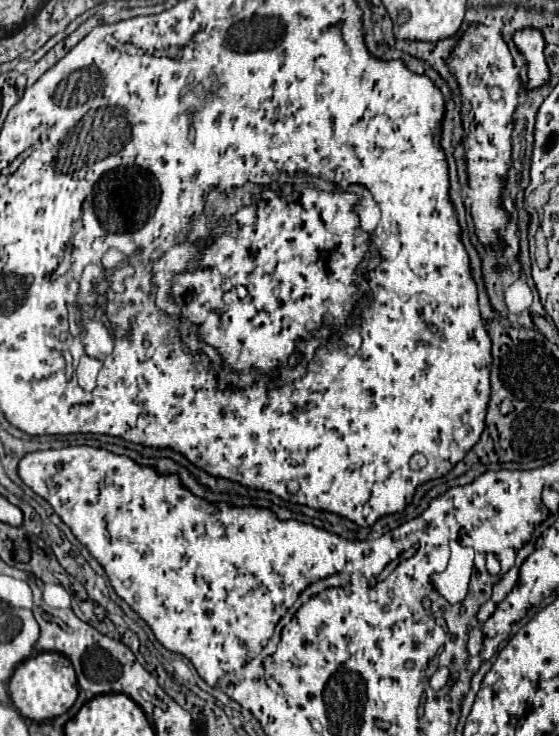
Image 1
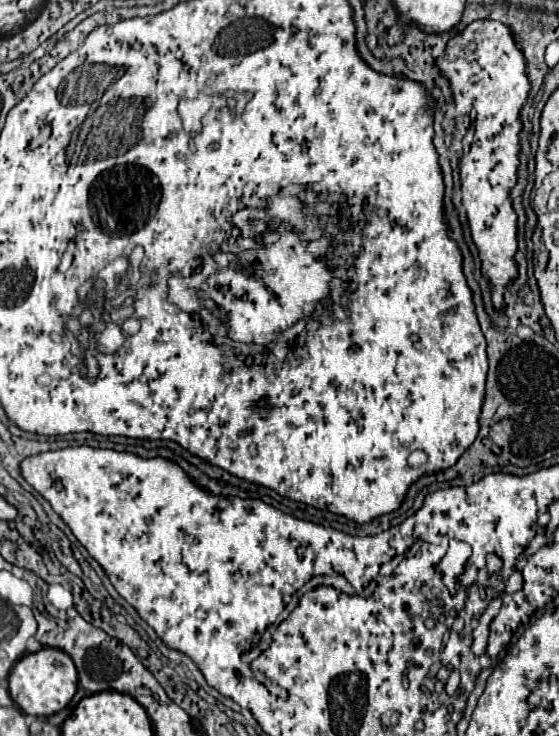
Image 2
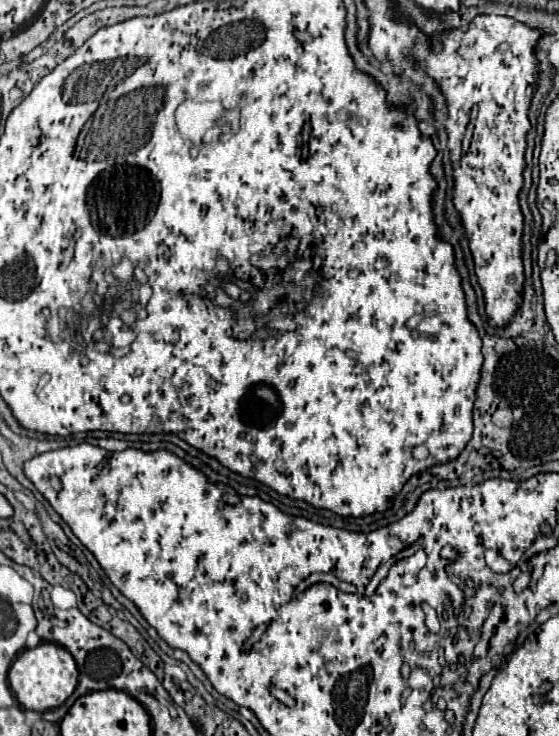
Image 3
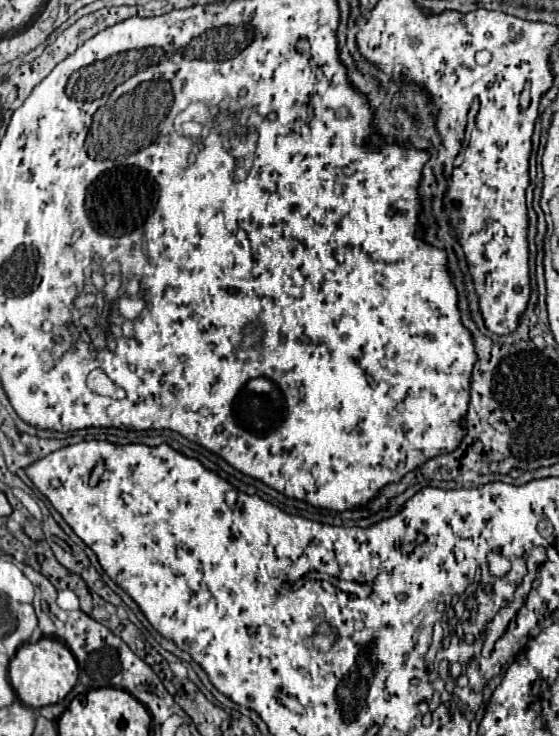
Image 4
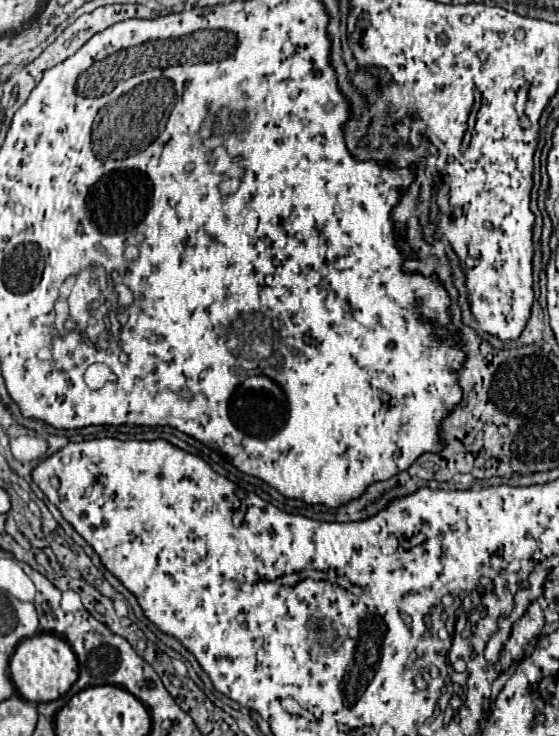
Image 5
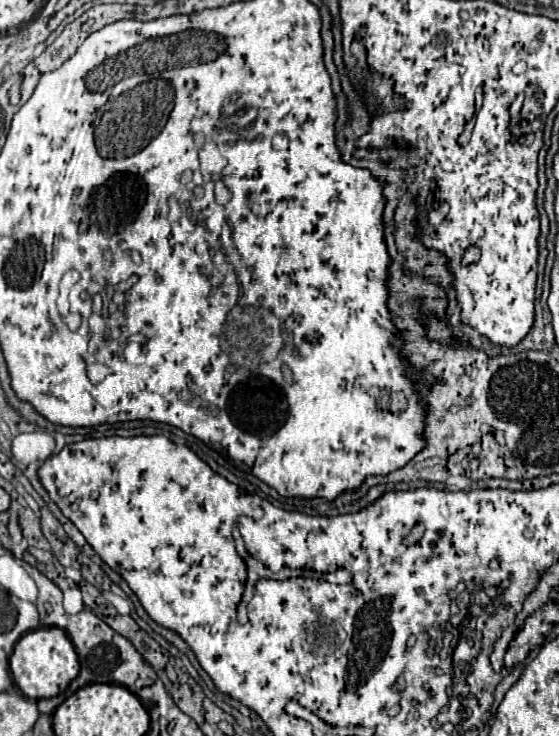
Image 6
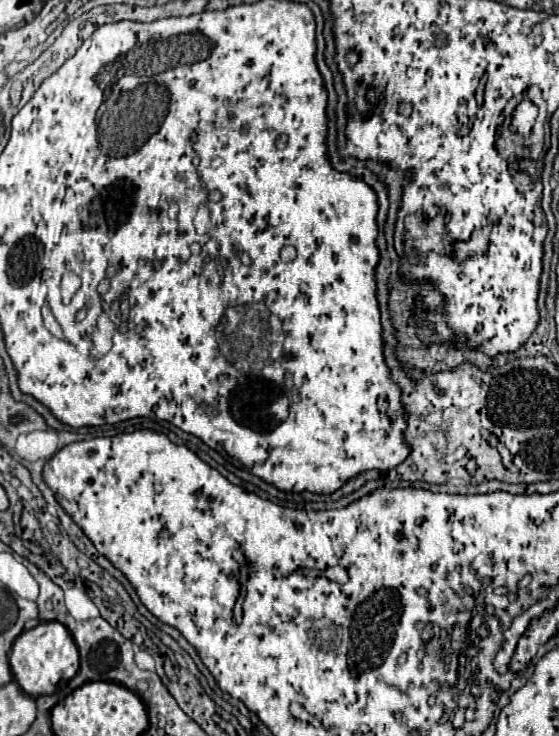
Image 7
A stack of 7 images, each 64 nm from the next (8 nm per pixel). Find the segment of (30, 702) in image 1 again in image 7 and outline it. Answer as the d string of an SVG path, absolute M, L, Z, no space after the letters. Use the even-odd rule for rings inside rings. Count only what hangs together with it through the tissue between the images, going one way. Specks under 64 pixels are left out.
M40 622L36 628L24 630L10 652L10 666L16 682L30 696L54 694L62 682L68 682L78 672L78 648L72 634L60 622Z

